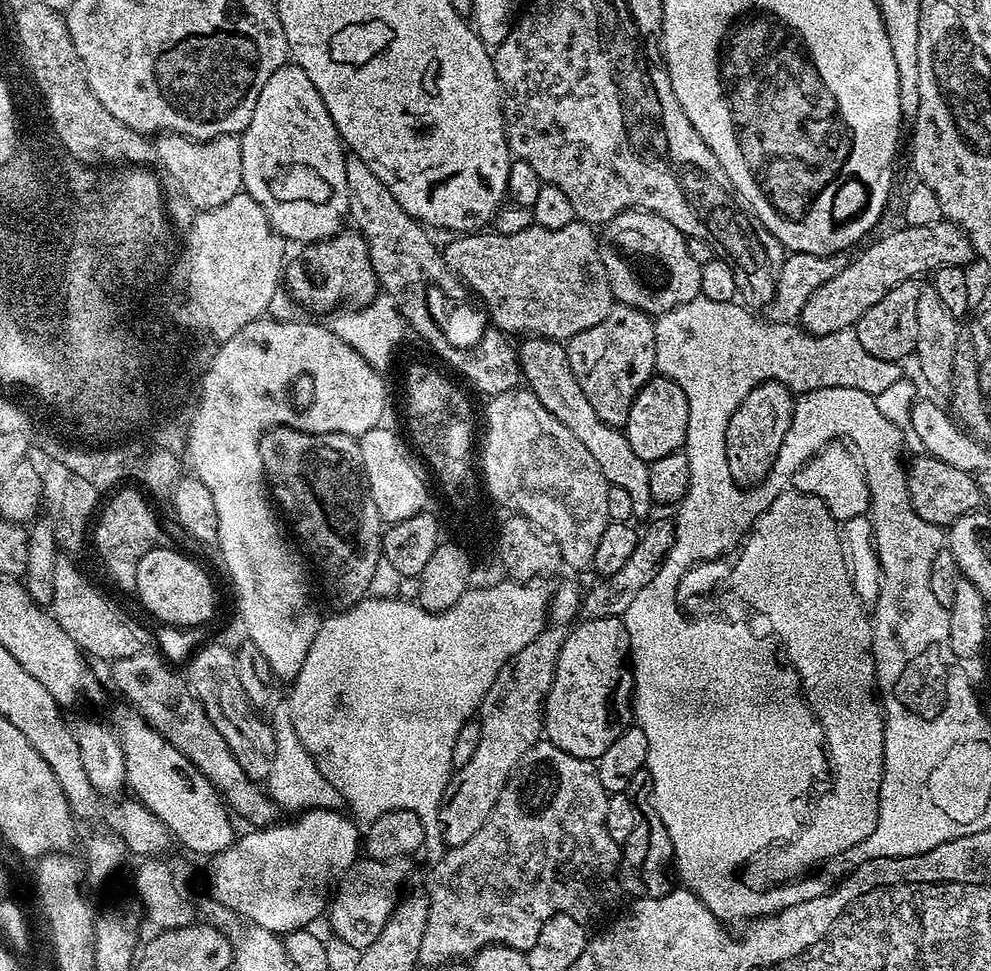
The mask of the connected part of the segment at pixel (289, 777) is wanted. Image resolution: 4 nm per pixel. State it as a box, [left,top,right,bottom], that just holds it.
[266,699,345,812]

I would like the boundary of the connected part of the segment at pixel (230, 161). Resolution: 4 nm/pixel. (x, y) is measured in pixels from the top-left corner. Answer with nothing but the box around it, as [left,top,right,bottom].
[155,134,244,210]

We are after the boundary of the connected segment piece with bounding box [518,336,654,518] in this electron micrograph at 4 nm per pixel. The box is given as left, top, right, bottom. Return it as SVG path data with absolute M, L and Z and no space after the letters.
M530 336L521 341L521 344L518 344L518 359L520 375L527 391L534 393L538 402L542 402L542 406L546 406L546 410L550 410L550 414L554 414L554 418L558 418L558 422L562 422L562 426L566 426L566 430L570 430L570 434L574 434L574 438L578 438L578 442L582 442L582 446L586 446L586 450L590 450L594 462L598 462L598 470L602 470L609 485L626 490L626 495L630 497L632 503L633 517L639 518L639 516L646 515L651 508L654 508L654 501L650 494L649 461L638 458L638 454L634 454L634 450L630 450L630 442L624 437L621 429L610 427L609 424L598 418L598 414L594 414L594 406L590 406L590 398L586 398L586 394L582 394L582 386L578 386L578 378L574 378L574 370L570 370L568 349L563 343L544 340L540 336Z

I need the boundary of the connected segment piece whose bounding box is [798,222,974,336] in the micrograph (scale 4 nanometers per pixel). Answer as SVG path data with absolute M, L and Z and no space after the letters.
M941 222L933 228L913 228L900 226L897 232L881 238L872 244L858 260L853 259L848 267L838 273L830 282L826 282L802 306L798 317L801 329L810 335L828 335L835 331L851 329L874 302L878 302L894 286L907 280L916 280L920 276L927 277L938 268L946 266L968 266L974 260L972 243L968 236L956 224Z

